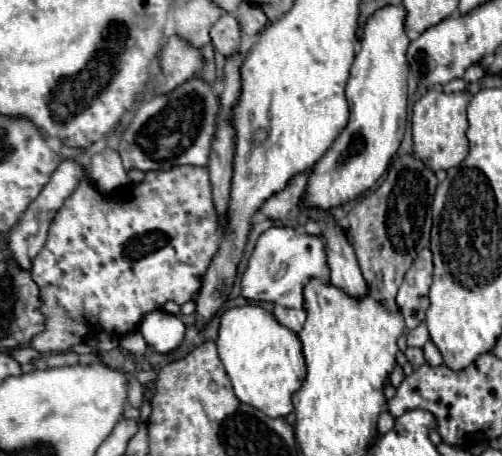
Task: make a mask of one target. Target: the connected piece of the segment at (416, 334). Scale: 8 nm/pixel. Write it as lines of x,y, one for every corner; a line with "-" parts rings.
420,323
416,329
408,331
408,333
406,333
406,339
408,339
408,345
410,345
410,347
424,347
424,343
430,339
426,325

